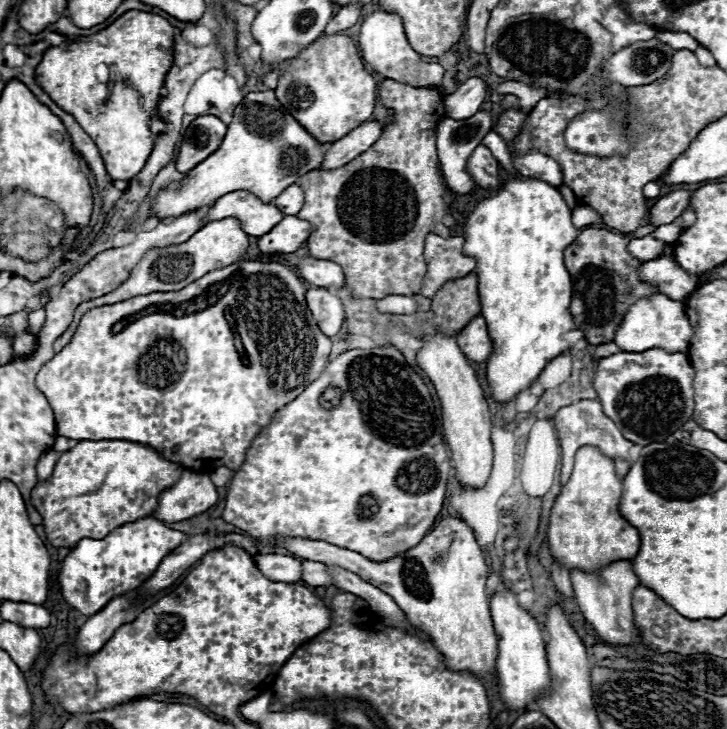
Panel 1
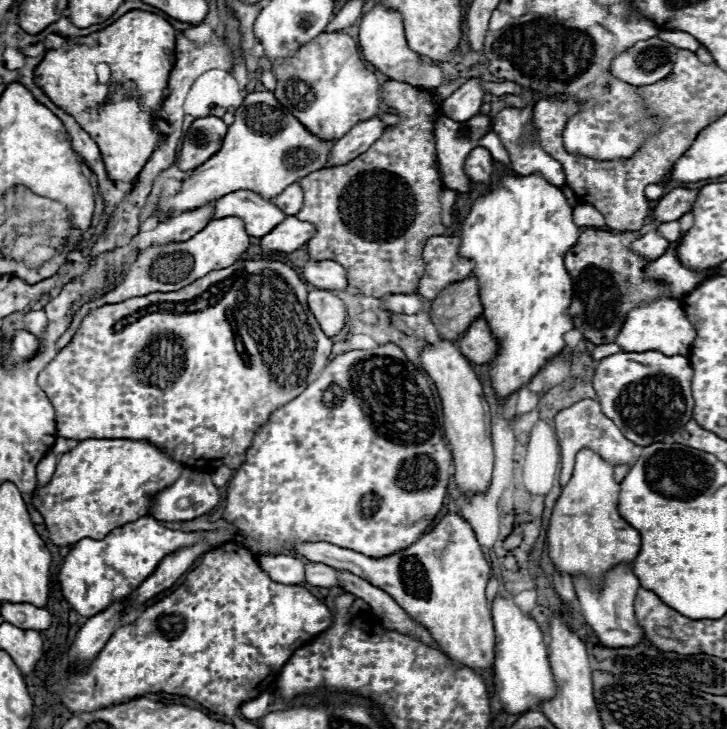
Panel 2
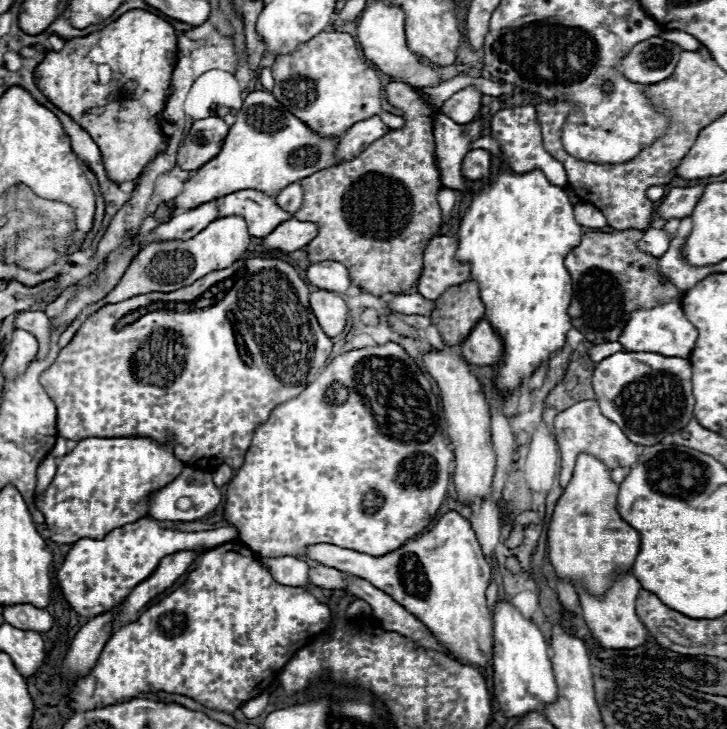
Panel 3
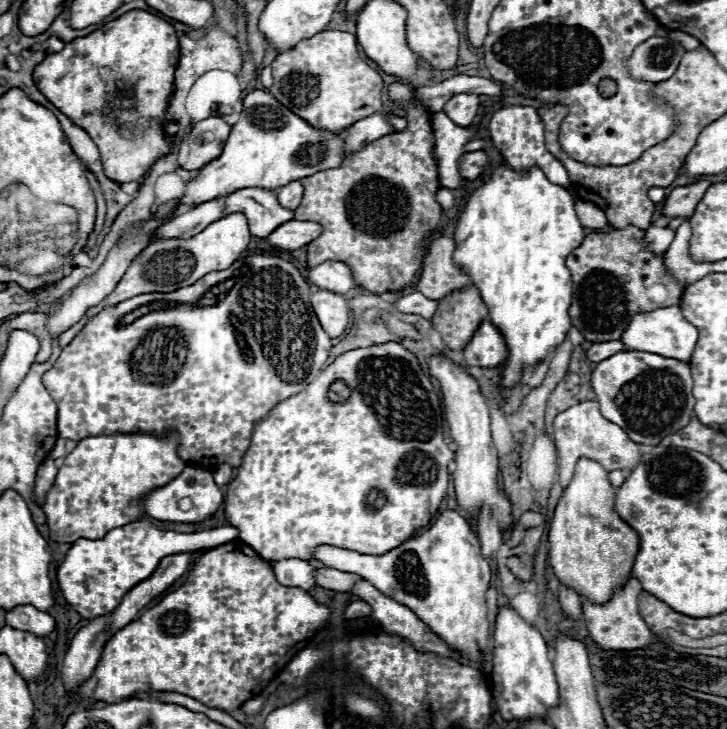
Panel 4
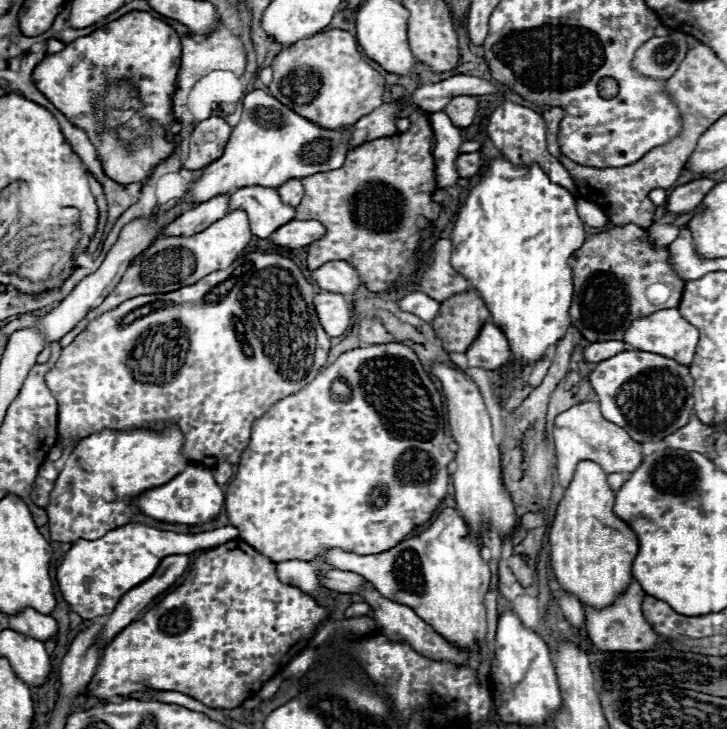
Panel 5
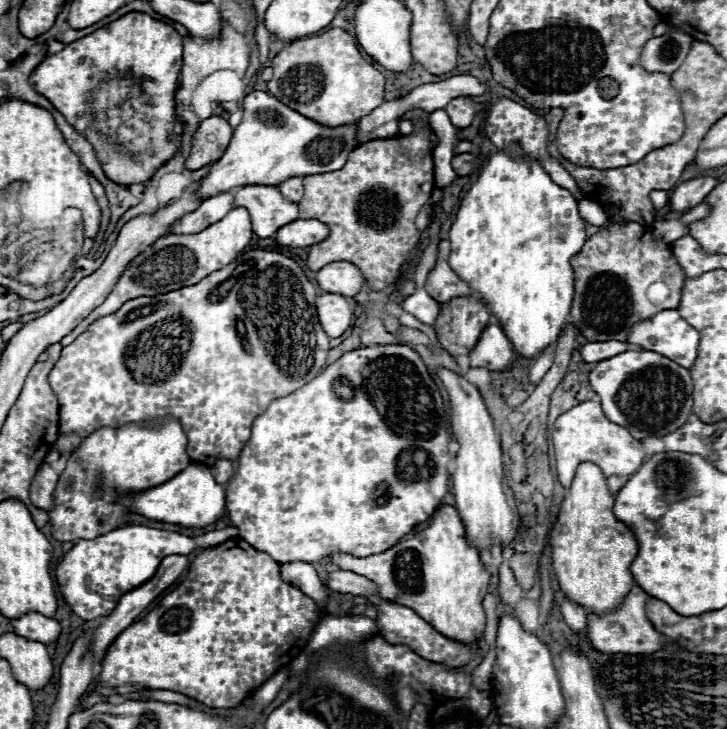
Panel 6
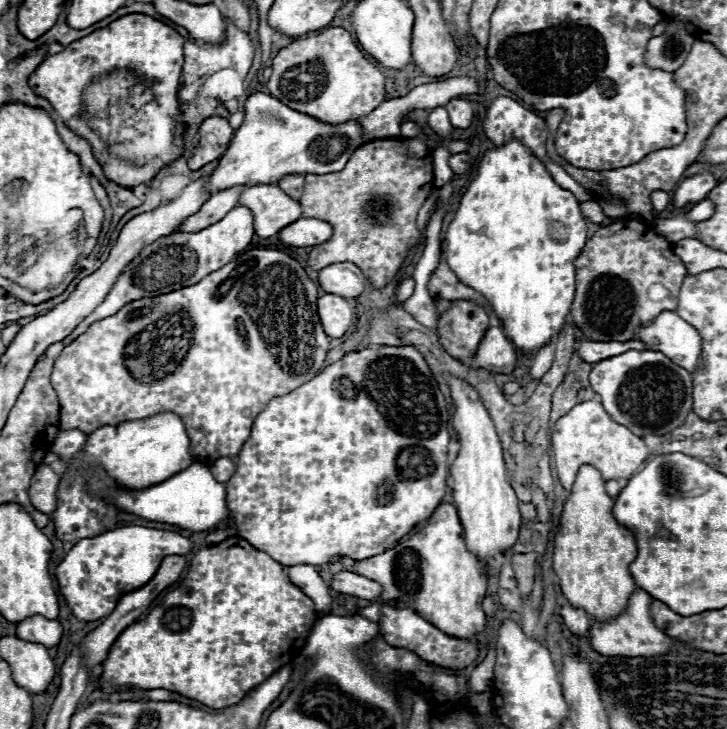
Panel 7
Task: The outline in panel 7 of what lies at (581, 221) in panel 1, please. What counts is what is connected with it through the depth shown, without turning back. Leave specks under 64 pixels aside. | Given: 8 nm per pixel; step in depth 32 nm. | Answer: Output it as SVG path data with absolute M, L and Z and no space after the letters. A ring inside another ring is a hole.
M594 200L582 202L582 204L580 204L580 212L582 212L582 216L584 216L586 220L590 220L590 222L594 222L594 224L602 224L604 218L606 218L604 212L602 212L602 208L600 208L600 204L594 202Z

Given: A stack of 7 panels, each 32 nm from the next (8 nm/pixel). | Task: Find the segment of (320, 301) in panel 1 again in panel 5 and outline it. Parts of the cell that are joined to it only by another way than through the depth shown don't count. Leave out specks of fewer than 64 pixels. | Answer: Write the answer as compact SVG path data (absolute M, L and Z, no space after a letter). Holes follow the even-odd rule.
M318 292L314 296L314 308L316 308L320 324L328 336L336 338L346 332L352 312L350 312L348 300L342 294Z

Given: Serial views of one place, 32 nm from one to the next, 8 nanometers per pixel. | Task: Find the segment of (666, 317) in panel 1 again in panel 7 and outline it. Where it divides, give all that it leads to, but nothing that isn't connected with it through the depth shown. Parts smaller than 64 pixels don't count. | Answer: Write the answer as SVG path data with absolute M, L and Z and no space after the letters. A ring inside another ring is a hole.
M660 312L652 324L642 324L636 328L632 340L642 342L646 348L656 348L656 352L664 352L664 356L688 372L694 372L698 366L702 338L698 330L676 312Z

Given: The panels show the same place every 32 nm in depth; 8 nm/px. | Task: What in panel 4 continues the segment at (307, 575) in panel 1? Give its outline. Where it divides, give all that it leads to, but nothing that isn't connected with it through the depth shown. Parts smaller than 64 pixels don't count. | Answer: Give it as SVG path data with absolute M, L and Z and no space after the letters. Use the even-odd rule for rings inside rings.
M316 568L314 570L314 580L316 580L318 586L328 588L328 590L350 592L352 584L356 580L360 580L360 576L348 574L348 572L340 572L340 570L334 570L334 568Z

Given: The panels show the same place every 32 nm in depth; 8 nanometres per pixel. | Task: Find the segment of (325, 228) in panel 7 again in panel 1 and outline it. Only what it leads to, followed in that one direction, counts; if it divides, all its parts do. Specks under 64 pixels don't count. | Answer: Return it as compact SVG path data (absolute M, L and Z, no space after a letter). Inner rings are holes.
M284 216L268 234L258 238L258 248L262 254L290 254L298 250L310 236L310 224L296 216Z

